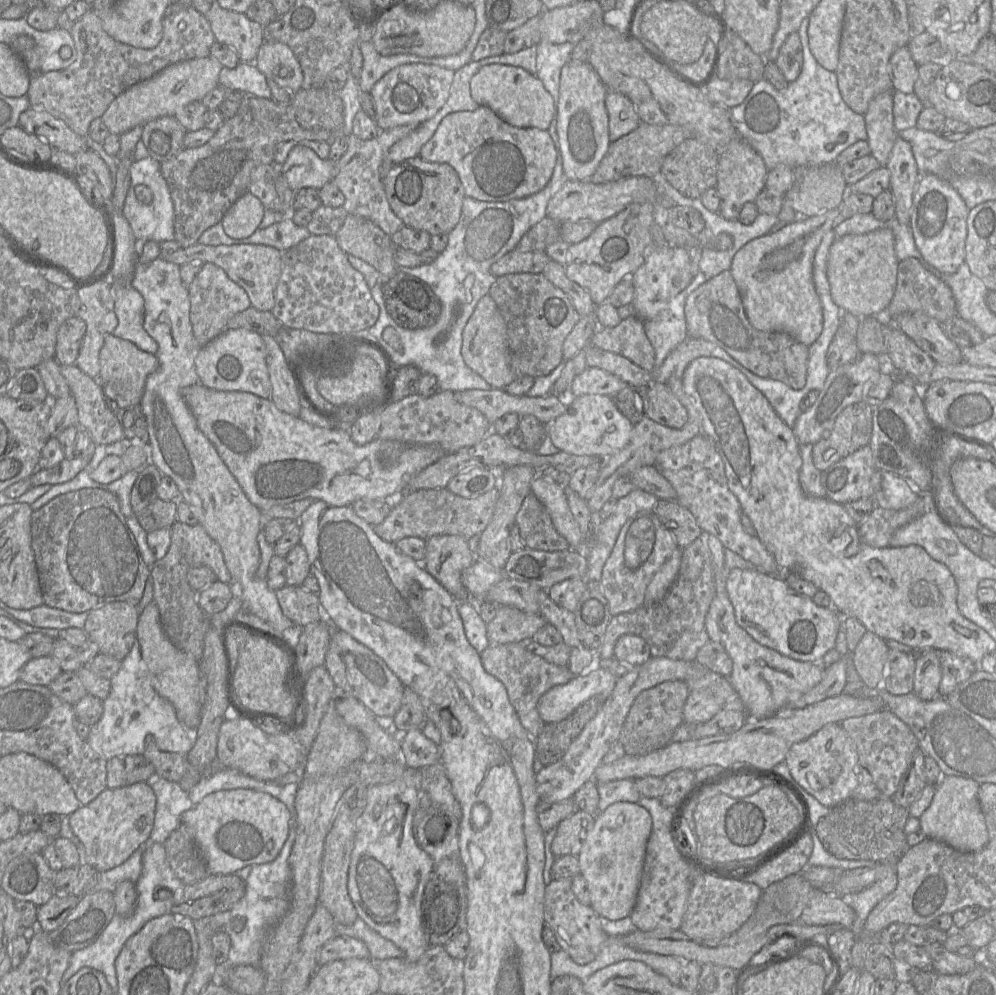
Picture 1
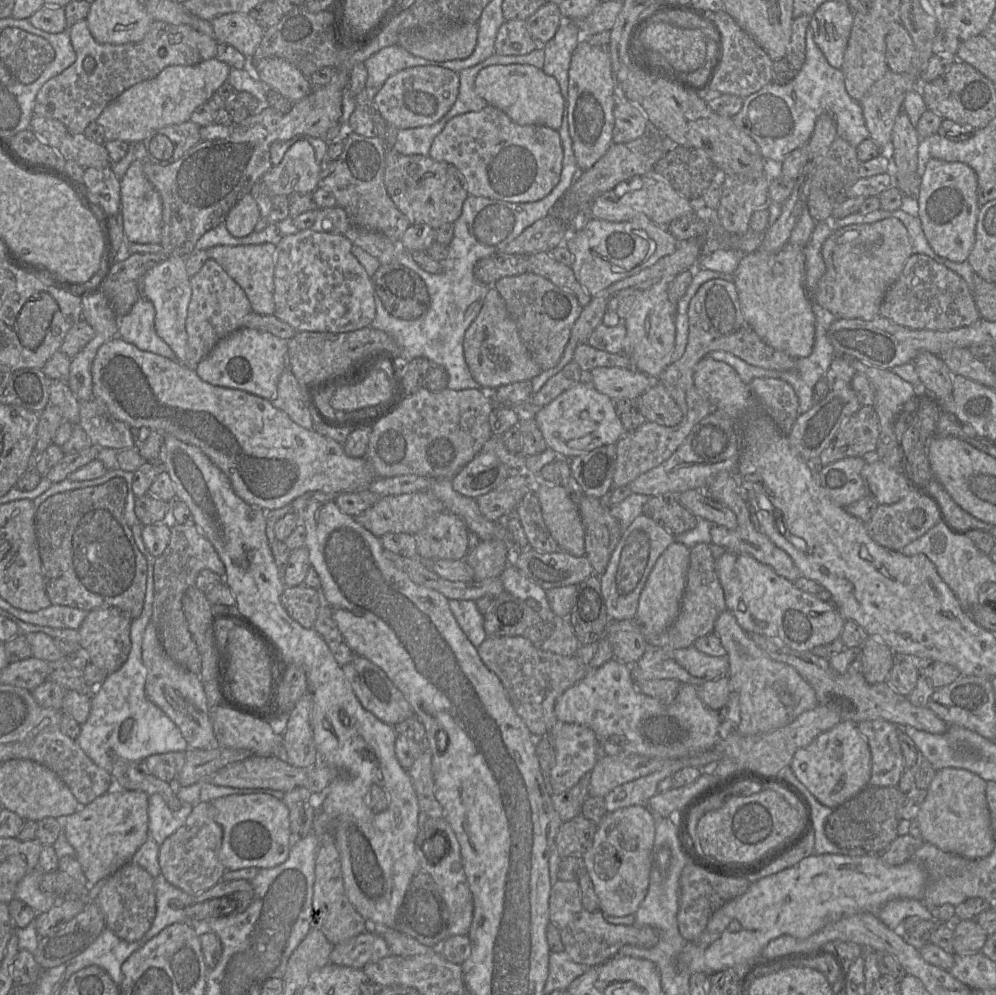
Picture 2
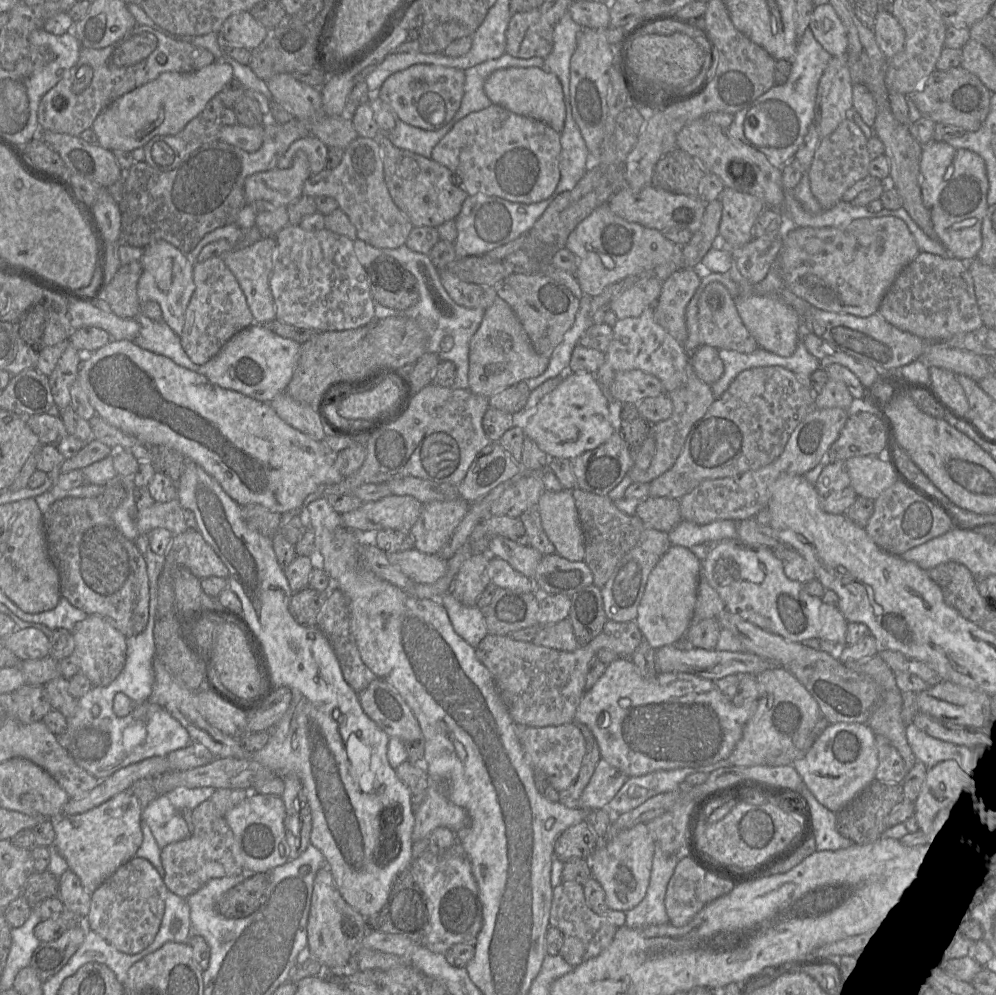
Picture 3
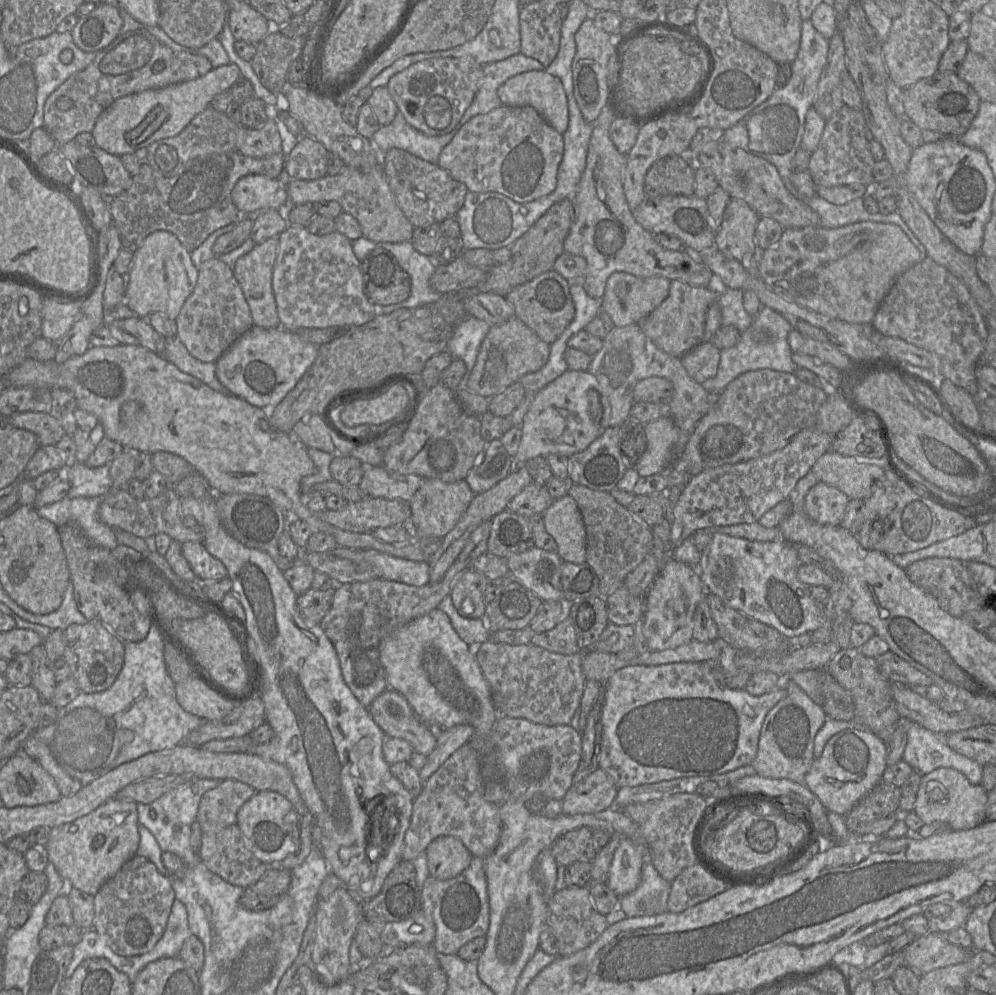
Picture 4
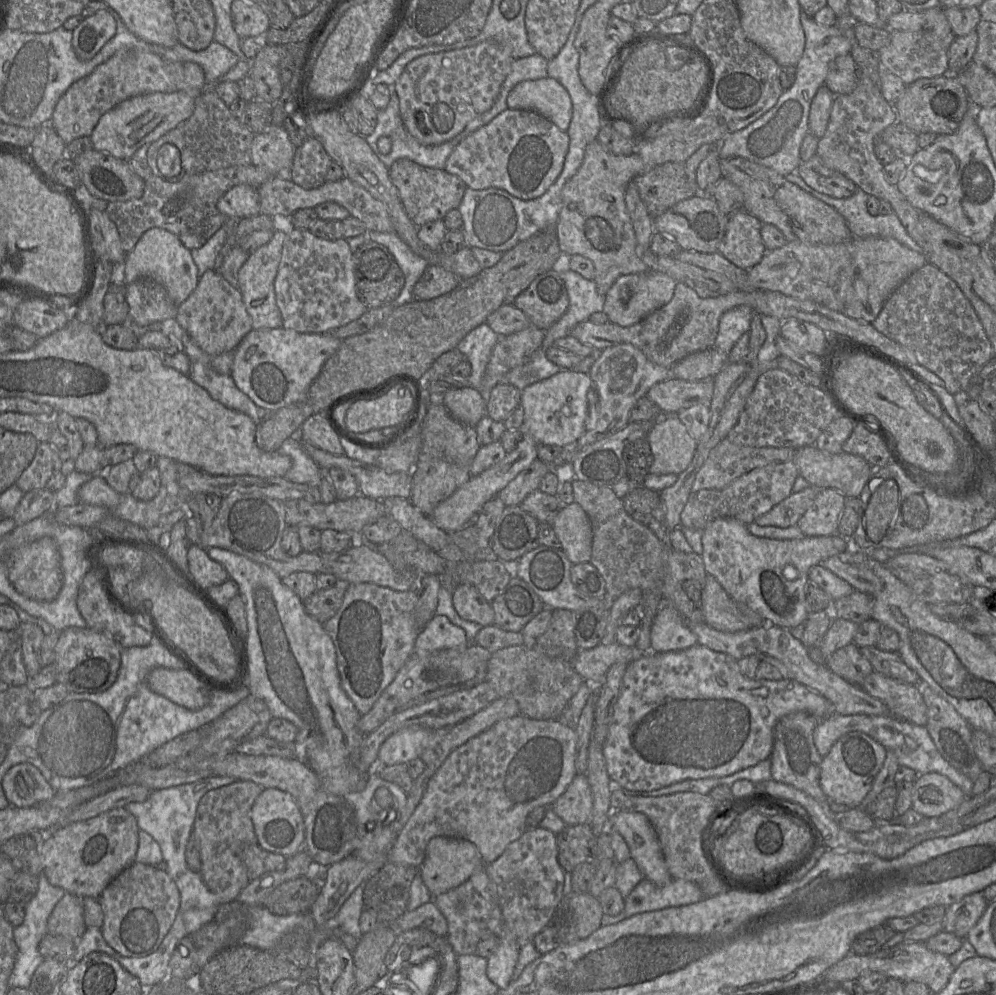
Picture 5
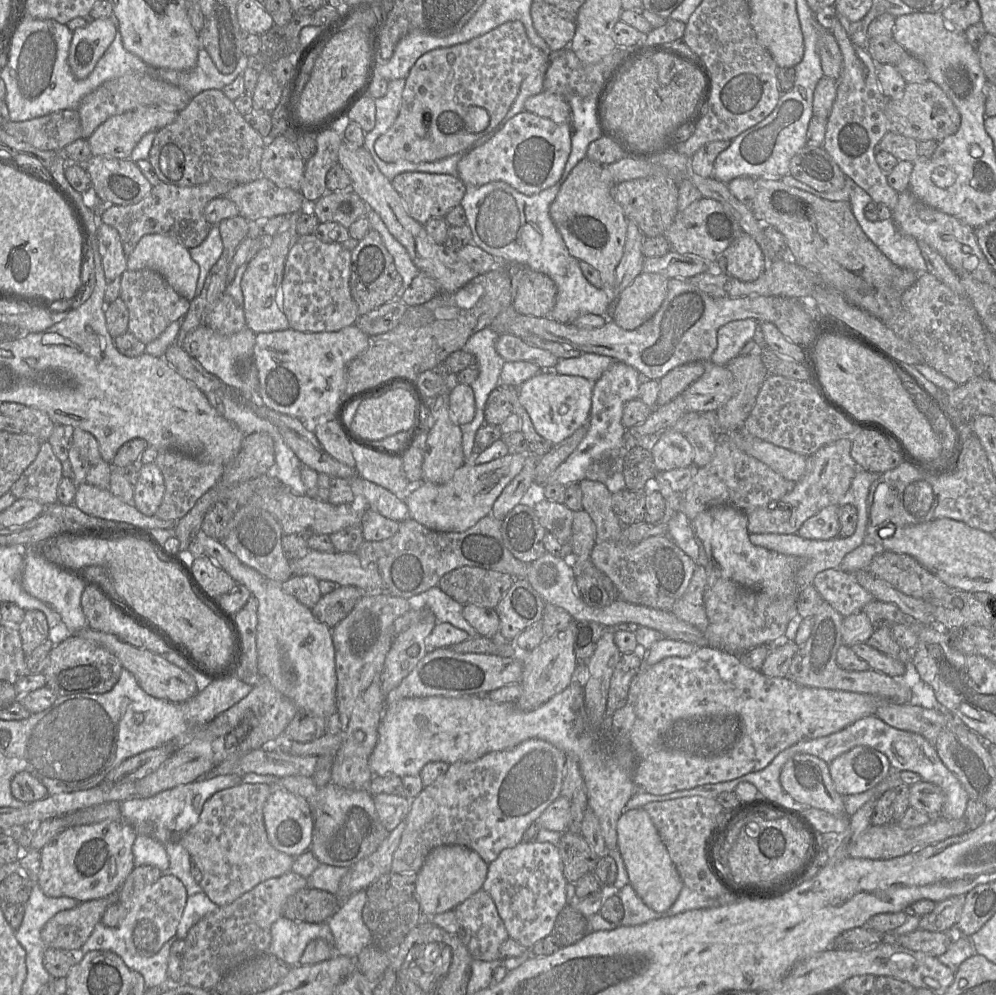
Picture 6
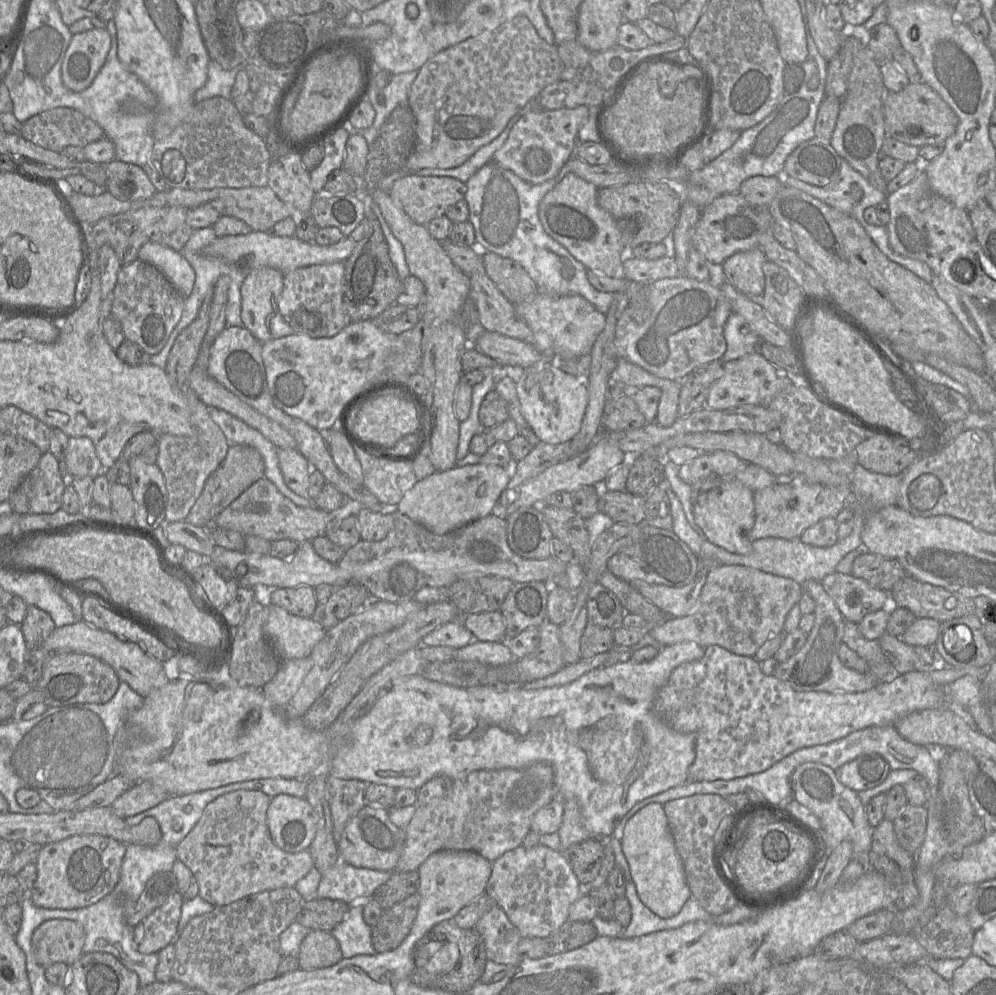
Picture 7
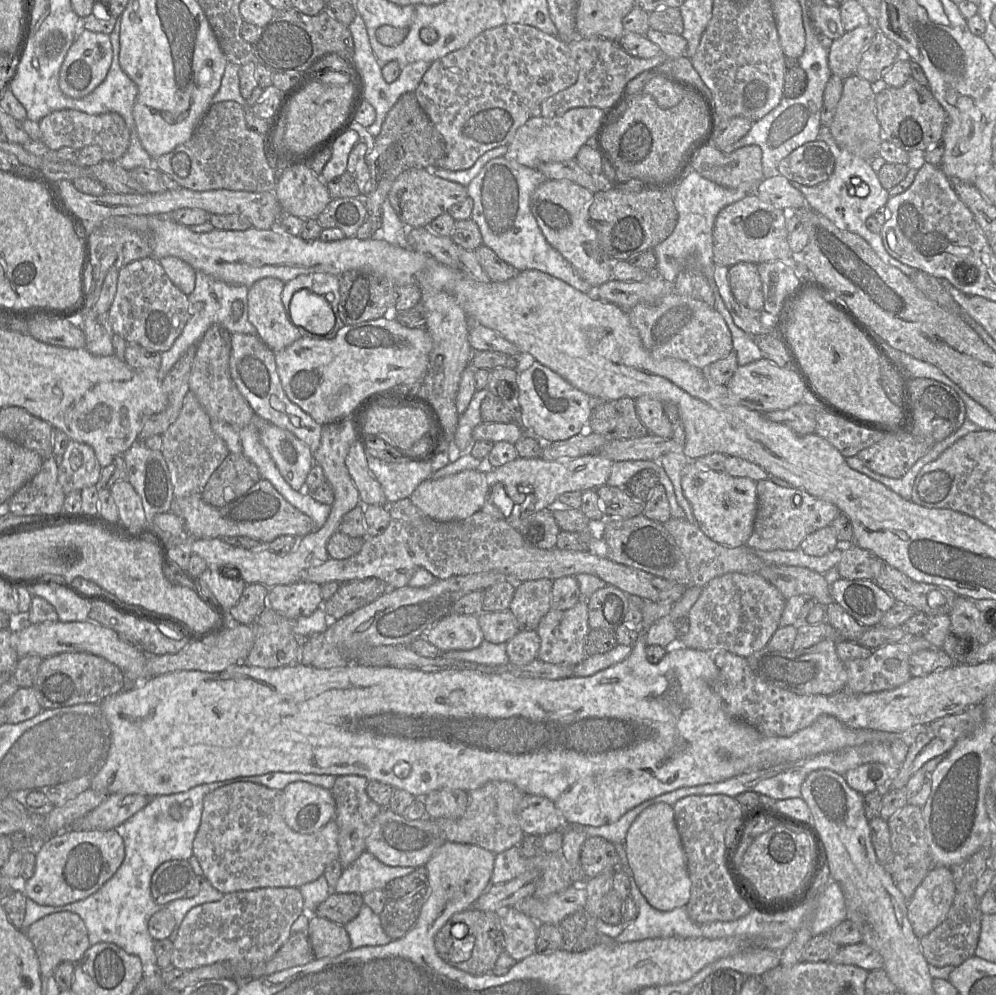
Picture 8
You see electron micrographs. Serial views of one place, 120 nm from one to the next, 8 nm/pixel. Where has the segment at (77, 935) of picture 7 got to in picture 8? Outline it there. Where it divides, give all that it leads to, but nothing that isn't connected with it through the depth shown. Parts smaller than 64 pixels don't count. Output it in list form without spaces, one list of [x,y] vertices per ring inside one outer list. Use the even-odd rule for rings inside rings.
[[[68,911],[52,913],[37,920],[25,933],[34,946],[43,978],[53,976],[56,967],[63,962],[78,962],[91,946],[84,921],[79,915]]]

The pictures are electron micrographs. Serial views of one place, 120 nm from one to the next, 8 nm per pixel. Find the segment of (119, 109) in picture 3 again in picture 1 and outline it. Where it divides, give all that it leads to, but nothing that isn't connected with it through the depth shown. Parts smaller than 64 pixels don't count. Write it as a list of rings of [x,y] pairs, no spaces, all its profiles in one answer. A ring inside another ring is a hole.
[[[215,58],[191,59],[167,66],[149,79],[129,87],[118,95],[101,116],[109,132],[121,135],[136,126],[175,113],[193,101],[202,98],[219,85],[219,73],[224,66]]]

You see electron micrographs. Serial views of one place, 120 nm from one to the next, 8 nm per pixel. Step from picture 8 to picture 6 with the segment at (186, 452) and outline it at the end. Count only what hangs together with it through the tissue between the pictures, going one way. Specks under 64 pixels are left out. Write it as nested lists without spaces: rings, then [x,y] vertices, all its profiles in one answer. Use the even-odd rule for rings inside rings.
[[[159,450],[156,465],[164,478],[165,493],[155,516],[174,521],[184,517],[198,499],[216,485],[225,469],[225,465],[203,463],[176,450]]]

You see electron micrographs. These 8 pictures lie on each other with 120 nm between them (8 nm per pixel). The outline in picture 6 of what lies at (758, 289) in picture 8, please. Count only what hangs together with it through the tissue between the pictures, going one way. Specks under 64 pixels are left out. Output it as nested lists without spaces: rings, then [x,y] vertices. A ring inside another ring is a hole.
[[[747,233],[737,237],[717,258],[722,272],[743,282],[758,279],[768,261],[758,243]]]

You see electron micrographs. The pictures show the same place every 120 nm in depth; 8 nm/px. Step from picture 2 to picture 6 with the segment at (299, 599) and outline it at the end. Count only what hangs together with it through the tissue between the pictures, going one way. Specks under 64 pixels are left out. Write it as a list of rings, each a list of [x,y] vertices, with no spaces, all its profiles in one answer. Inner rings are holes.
[[[337,586],[320,597],[311,608],[311,613],[319,622],[332,629],[352,611],[363,594],[363,591],[353,586]]]

